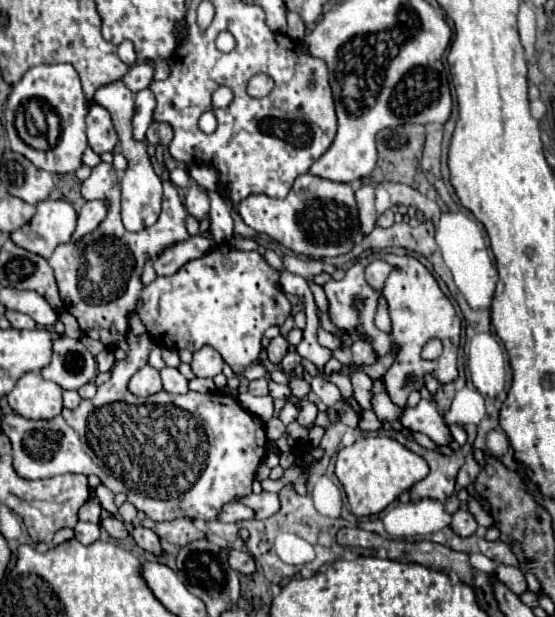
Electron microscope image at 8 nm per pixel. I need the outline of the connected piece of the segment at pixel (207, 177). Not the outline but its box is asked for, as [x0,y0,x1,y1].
[190,164,218,192]

